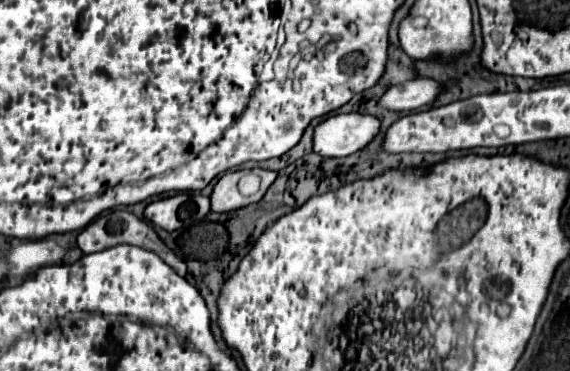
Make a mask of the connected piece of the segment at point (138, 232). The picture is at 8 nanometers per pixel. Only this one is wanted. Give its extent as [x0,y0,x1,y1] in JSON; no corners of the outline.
[78,211,186,275]

